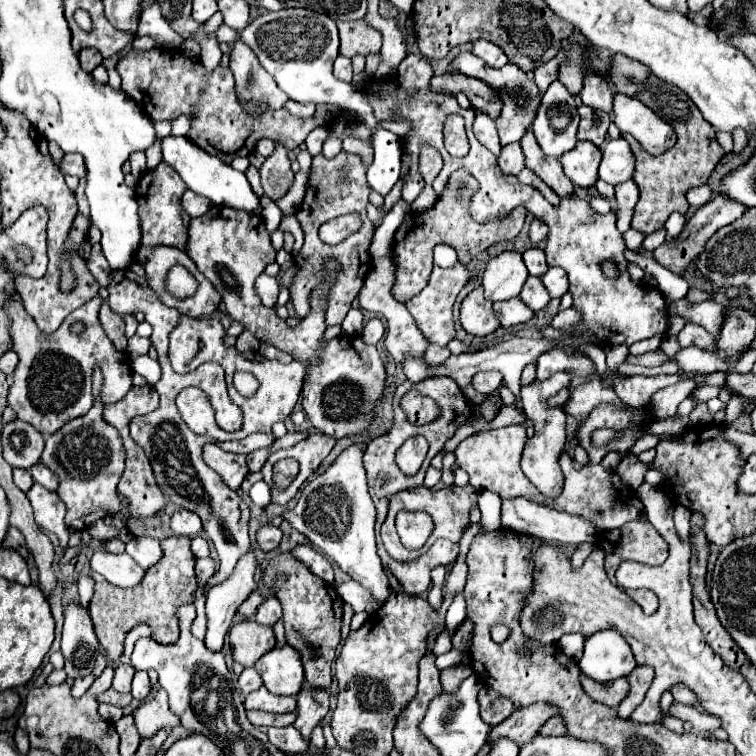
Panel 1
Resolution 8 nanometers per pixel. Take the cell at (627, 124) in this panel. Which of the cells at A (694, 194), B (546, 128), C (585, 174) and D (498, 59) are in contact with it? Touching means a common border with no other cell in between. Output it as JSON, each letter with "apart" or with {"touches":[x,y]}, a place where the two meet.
{"A":"apart","B":"apart","C":"apart","D":"apart"}

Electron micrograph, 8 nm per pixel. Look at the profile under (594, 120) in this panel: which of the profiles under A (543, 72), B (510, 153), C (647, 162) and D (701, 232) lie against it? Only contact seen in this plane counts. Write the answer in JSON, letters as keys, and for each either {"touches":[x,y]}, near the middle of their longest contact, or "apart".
{"A":"apart","B":"apart","C":"apart","D":"apart"}

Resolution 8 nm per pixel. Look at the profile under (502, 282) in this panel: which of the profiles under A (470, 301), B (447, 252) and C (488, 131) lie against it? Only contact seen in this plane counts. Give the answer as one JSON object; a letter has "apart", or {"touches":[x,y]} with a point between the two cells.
{"A":{"touches":[485,295]},"B":"apart","C":"apart"}

